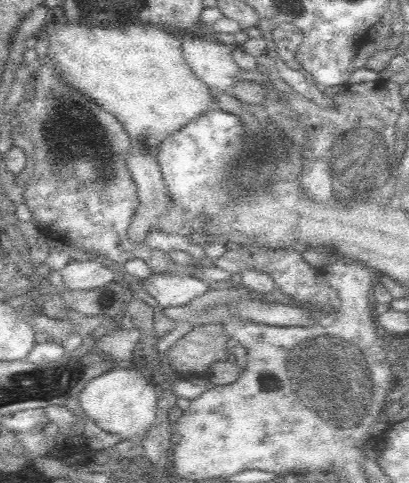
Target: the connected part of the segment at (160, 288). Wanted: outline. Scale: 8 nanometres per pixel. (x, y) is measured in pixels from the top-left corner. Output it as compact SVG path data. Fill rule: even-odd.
M152 274L142 280L146 292L156 298L160 308L170 306L188 306L192 300L210 292L208 288L214 286L208 280L198 280L196 276L174 276L174 274Z

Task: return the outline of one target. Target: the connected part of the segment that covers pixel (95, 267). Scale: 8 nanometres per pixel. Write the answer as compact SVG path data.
M72 258L72 262L60 270L66 290L92 290L108 286L118 278L118 272L114 266L108 266L102 260L90 260L90 262L78 262Z

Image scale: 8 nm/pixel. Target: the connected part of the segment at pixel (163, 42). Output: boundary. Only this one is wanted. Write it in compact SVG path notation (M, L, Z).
M52 22L40 32L40 38L50 40L50 62L60 70L62 78L76 88L78 92L84 92L86 96L94 98L104 110L112 112L118 122L122 122L124 130L130 134L130 138L138 138L140 144L146 144L146 148L158 148L164 140L170 138L176 130L198 118L200 114L206 114L214 106L212 90L194 74L194 70L188 66L188 60L184 58L182 50L182 36L174 34L172 30L164 28L162 24L130 24L124 28L116 26L86 26L84 22L66 22L58 24Z

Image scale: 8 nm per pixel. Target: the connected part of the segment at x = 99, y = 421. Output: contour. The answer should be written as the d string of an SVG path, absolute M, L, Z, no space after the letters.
M124 368L124 370L110 370L94 380L90 380L84 390L80 392L80 416L86 422L94 422L104 432L120 436L122 442L138 442L144 438L156 422L160 402L158 386L148 382L150 378L144 376L142 370Z

